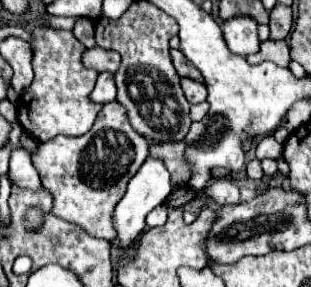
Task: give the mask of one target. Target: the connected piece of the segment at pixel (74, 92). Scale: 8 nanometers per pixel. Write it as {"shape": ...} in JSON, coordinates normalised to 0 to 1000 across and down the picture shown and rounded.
{"shape":[[[109,91],[103,118],[103,230],[109,279],[84,321],[64,328],[58,348],[84,341],[84,390],[64,390],[58,355],[58,418],[84,460],[96,460],[116,488],[154,495],[186,467],[206,474],[264,474],[283,446],[296,446],[302,411],[322,390],[322,362],[283,355],[283,328],[309,293],[309,244],[283,244],[264,223],[264,188],[277,160],[238,132],[225,105],[180,105],[154,91]]]}

